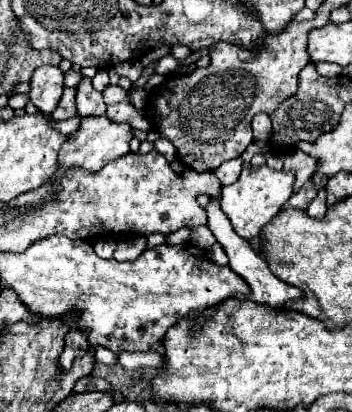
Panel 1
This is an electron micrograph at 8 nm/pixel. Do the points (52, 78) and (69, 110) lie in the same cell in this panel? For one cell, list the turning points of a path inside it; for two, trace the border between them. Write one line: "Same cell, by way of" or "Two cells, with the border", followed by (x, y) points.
Two cells, with the border (50, 115), (58, 107), (58, 104), (61, 100), (61, 95), (63, 94), (65, 87)

